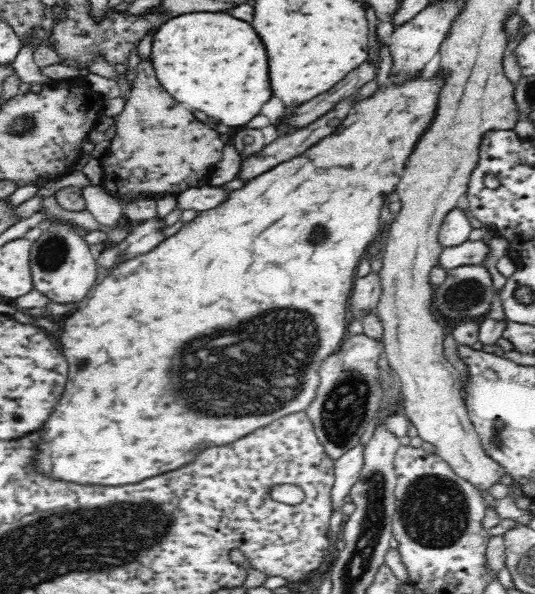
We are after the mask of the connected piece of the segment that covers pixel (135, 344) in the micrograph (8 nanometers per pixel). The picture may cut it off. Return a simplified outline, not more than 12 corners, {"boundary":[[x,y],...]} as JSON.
{"boundary":[[448,74],[98,280],[29,467],[306,410]]}

